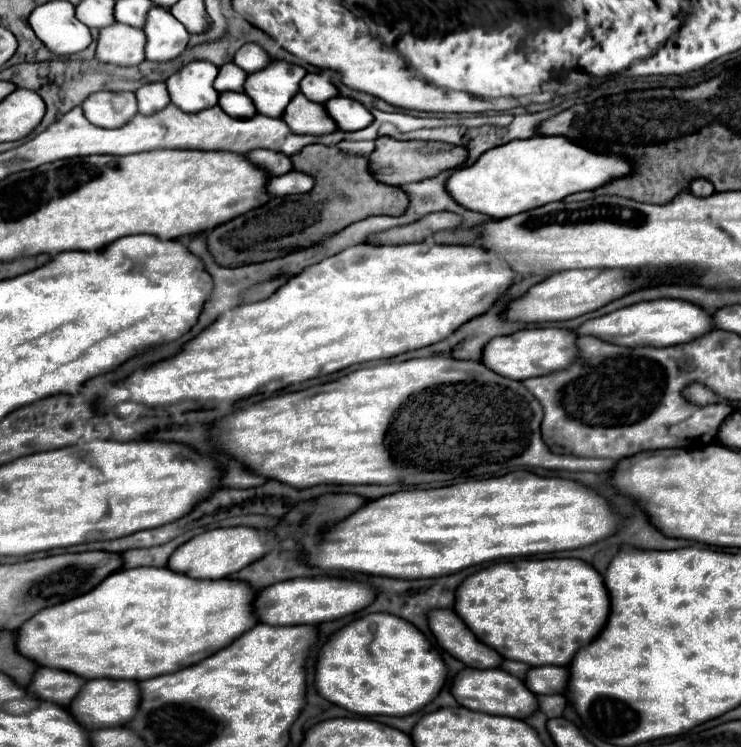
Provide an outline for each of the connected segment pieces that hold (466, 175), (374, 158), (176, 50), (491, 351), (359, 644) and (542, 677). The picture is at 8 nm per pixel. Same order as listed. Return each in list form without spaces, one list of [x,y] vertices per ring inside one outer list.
[[[533,136],[491,148],[473,166],[457,170],[449,178],[449,192],[453,192],[457,202],[469,210],[493,218],[509,218],[563,200],[575,192],[597,190],[611,180],[625,178],[633,172],[635,168],[625,156],[593,152],[565,136]]]
[[[389,136],[375,140],[375,150],[369,154],[373,176],[391,186],[405,186],[411,182],[421,182],[437,176],[443,170],[457,168],[467,160],[467,148],[451,146],[443,142],[399,142]]]
[[[153,6],[147,12],[147,24],[143,30],[147,34],[147,60],[173,60],[185,50],[189,42],[187,28],[175,20],[167,8],[161,6]]]
[[[525,328],[519,332],[513,332],[509,336],[495,336],[489,340],[483,348],[481,362],[499,376],[525,380],[533,376],[543,376],[549,372],[557,372],[557,368],[565,368],[565,364],[573,362],[573,356],[577,356],[575,346],[577,336],[571,330],[563,328]]]
[[[365,614],[339,628],[321,646],[315,664],[315,688],[319,696],[359,716],[409,716],[427,706],[443,688],[447,666],[431,642],[407,620],[393,614]]]
[[[557,666],[529,668],[525,684],[533,694],[563,694],[567,676],[569,676],[567,668],[557,668]]]

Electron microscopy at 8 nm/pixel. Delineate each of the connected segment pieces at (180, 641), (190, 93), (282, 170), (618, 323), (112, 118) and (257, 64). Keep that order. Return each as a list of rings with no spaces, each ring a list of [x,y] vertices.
[[[133,568],[119,570],[101,582],[95,590],[69,602],[37,612],[19,628],[15,648],[21,656],[39,666],[57,668],[81,678],[147,680],[153,676],[177,672],[185,666],[209,658],[213,652],[229,646],[241,632],[257,624],[253,612],[255,590],[235,580],[193,580],[169,568]]]
[[[197,60],[197,62],[189,62],[185,64],[179,72],[175,72],[173,76],[169,76],[165,80],[171,102],[177,104],[183,112],[201,112],[201,108],[211,108],[213,104],[217,104],[217,90],[213,88],[213,80],[217,78],[217,66],[209,64],[205,60]]]
[[[253,150],[253,152],[247,154],[247,158],[255,166],[267,170],[271,176],[281,176],[281,174],[287,174],[287,172],[293,170],[291,158],[285,156],[285,154],[281,154],[281,152],[273,152],[273,150]]]
[[[651,300],[651,302],[637,302],[627,308],[619,308],[615,312],[603,314],[599,318],[585,320],[575,334],[577,336],[599,336],[605,342],[627,346],[627,348],[663,348],[663,346],[675,346],[687,340],[693,340],[697,336],[703,336],[705,332],[711,332],[713,324],[709,324],[709,314],[685,300]]]
[[[95,92],[81,108],[95,126],[121,128],[137,114],[137,100],[133,92]]]
[[[245,44],[241,50],[237,50],[233,62],[249,74],[249,72],[257,72],[257,68],[265,68],[265,64],[269,60],[271,58],[267,56],[267,52],[263,52],[261,46],[257,46],[257,44]]]

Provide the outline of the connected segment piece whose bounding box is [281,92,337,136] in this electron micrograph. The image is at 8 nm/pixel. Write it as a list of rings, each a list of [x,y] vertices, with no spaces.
[[[301,92],[289,102],[281,118],[295,134],[319,136],[319,134],[329,134],[337,130],[333,120],[329,120],[329,114],[325,112],[325,108],[317,102],[307,100]]]

